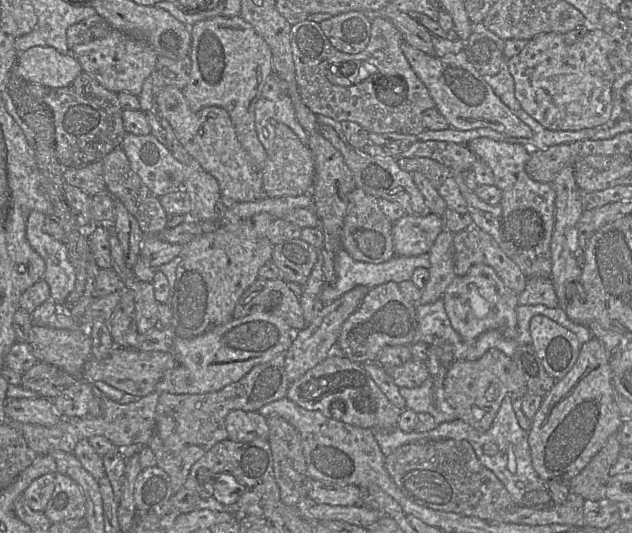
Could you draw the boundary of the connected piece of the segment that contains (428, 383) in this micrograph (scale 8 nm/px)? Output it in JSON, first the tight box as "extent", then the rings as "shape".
{"extent":[399,345,458,424],"shape":[[[434,345],[428,346],[428,378],[417,388],[401,387],[399,391],[406,402],[406,409],[428,413],[441,424],[454,421],[458,416],[446,399],[444,380],[448,369],[440,363]]]}

